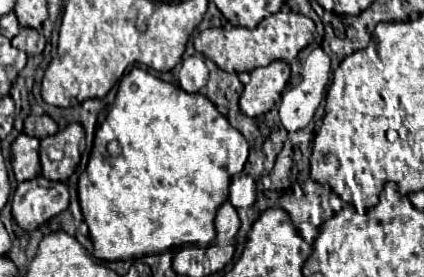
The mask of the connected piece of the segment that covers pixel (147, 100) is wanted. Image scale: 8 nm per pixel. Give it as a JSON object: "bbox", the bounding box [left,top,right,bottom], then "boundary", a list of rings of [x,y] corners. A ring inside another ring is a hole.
{"bbox":[78,67,249,261],"boundary":[[[133,67],[119,83],[115,103],[113,103],[107,119],[103,121],[103,125],[95,133],[95,143],[93,143],[91,157],[89,157],[86,170],[80,175],[78,181],[78,198],[81,211],[83,211],[83,219],[89,225],[89,236],[93,242],[93,247],[95,247],[93,256],[97,259],[103,259],[103,261],[131,261],[131,259],[141,259],[145,255],[165,253],[171,247],[189,245],[189,243],[193,243],[193,245],[199,243],[199,247],[209,247],[215,241],[215,235],[217,235],[215,233],[215,223],[213,223],[215,213],[221,207],[221,203],[227,199],[231,177],[243,169],[248,156],[249,143],[245,141],[245,137],[237,129],[233,129],[223,115],[217,113],[217,109],[213,107],[213,103],[209,99],[205,99],[203,95],[189,95],[181,87],[165,83],[165,81],[153,77],[151,73],[147,73],[139,67]],[[111,141],[119,143],[119,149],[121,149],[119,153],[109,153],[107,145]]]}

